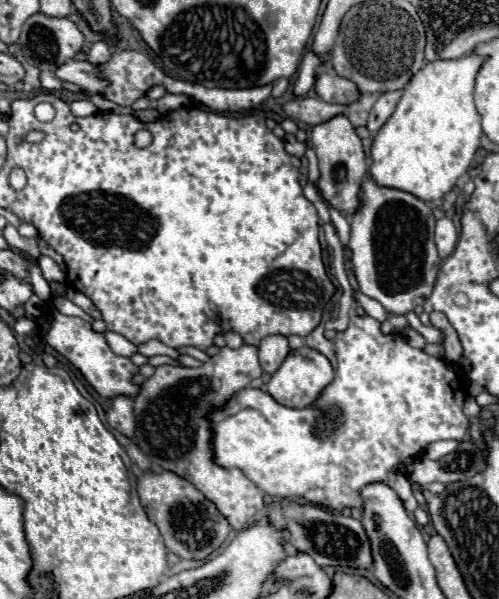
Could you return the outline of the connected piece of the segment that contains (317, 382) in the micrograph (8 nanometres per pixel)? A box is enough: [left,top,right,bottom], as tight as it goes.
[268,347,334,407]

